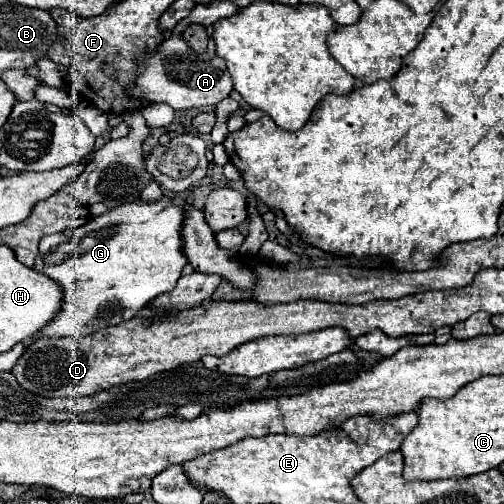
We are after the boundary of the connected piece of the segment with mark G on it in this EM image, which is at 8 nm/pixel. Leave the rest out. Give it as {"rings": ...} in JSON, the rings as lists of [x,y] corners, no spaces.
{"rings":[[[162,197],[154,203],[126,203],[104,215],[94,217],[84,227],[66,229],[56,235],[42,237],[34,269],[60,285],[64,293],[64,303],[56,317],[46,327],[42,327],[42,331],[38,331],[30,341],[40,337],[68,337],[74,333],[80,333],[82,337],[92,335],[110,325],[118,325],[136,317],[138,311],[146,307],[154,297],[172,291],[174,283],[182,275],[182,267],[188,263],[182,255],[182,219],[184,211],[180,207],[174,207],[168,197]]]}

